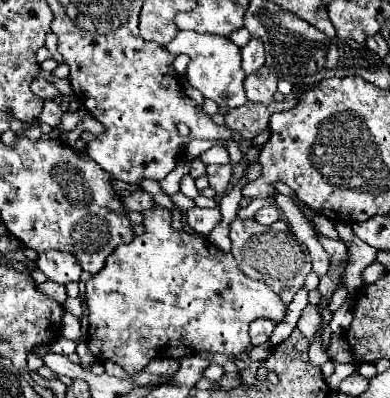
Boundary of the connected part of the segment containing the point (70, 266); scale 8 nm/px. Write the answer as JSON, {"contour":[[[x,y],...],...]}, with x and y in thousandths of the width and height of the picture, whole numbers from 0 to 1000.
{"contour":[[[136,628],[110,633],[100,638],[95,668],[126,704],[151,714],[192,709],[203,704],[203,688],[208,688],[208,668],[197,648],[177,633],[136,633]]]}

